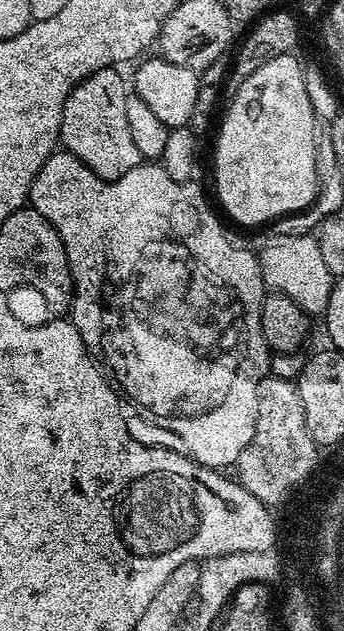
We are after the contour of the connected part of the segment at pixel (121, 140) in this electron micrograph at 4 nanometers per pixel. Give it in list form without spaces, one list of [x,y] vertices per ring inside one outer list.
[[[116,67],[104,68],[91,74],[87,79],[80,80],[71,90],[63,106],[61,119],[60,143],[64,151],[79,158],[79,162],[83,162],[104,180],[117,180],[123,174],[127,174],[127,170],[135,170],[143,163],[139,149],[131,139],[131,126],[127,126],[127,80],[126,77],[124,80],[117,72],[120,71]]]

